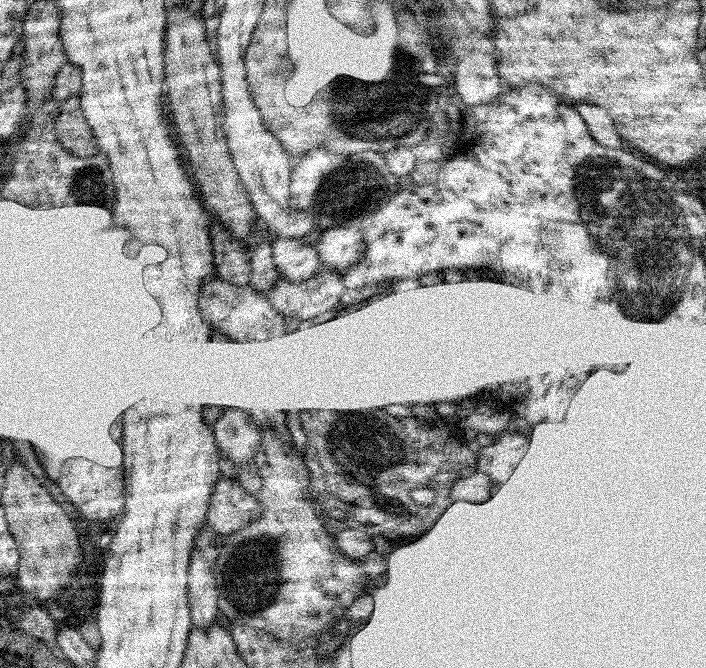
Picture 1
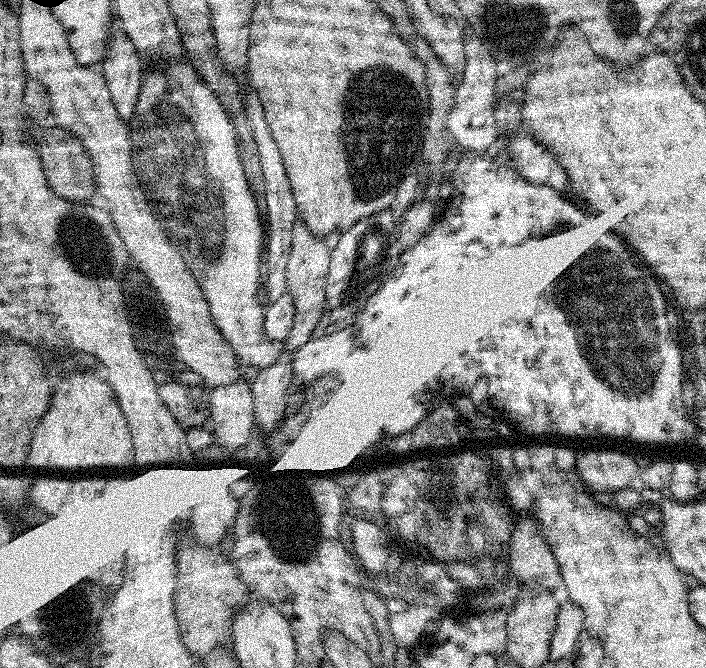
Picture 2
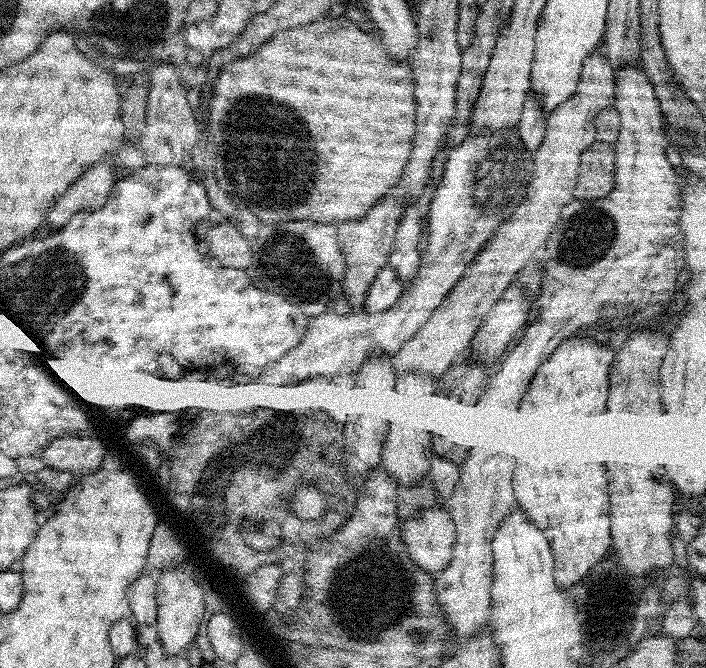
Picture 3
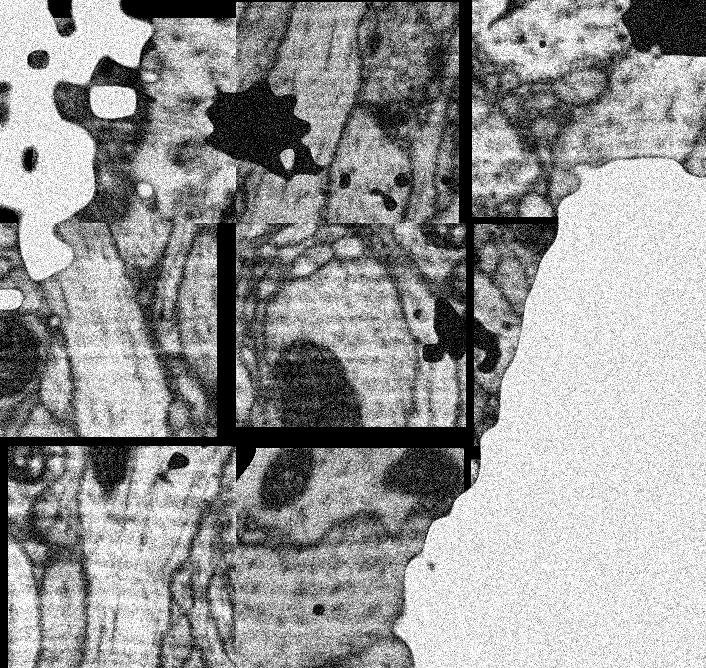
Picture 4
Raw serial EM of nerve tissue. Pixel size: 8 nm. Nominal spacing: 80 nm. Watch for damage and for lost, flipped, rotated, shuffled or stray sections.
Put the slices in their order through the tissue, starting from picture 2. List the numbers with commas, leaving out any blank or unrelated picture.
2, 3, 1, 4

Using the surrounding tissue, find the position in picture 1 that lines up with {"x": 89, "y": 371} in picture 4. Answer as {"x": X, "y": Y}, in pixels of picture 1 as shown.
{"x": 171, "y": 601}

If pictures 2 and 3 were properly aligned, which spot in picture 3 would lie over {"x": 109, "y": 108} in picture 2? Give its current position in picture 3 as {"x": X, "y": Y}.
{"x": 548, "y": 129}

